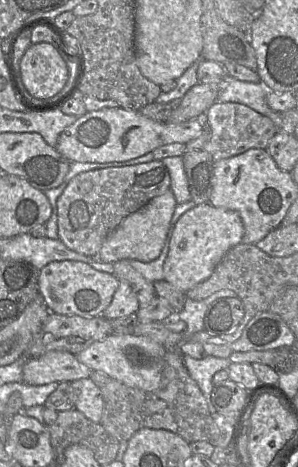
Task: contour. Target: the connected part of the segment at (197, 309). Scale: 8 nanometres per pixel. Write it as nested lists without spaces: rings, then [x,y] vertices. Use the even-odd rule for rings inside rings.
[[[223,289],[200,301],[187,298],[183,310],[179,313],[172,312],[170,317],[165,321],[184,321],[186,323],[186,329],[180,333],[183,333],[184,338],[189,338],[193,334],[205,330],[204,318],[209,306],[220,298],[228,297],[234,298],[238,297],[238,295],[230,289]]]

